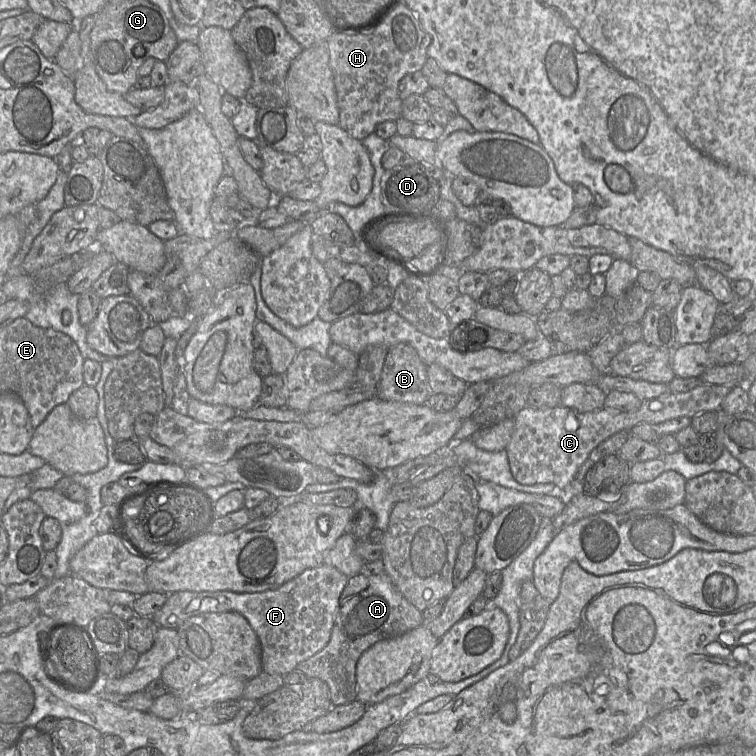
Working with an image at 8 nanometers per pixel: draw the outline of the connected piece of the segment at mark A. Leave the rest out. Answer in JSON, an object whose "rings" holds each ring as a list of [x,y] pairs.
{"rings":[[[384,572],[349,578],[336,608],[331,636],[323,649],[296,667],[308,678],[319,678],[329,688],[334,706],[357,700],[356,665],[364,651],[376,642],[400,636],[423,623],[423,615],[413,606]]]}

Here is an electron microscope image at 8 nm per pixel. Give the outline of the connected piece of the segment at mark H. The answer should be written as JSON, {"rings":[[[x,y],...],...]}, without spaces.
{"rings":[[[405,2],[396,4],[386,18],[368,33],[333,33],[326,43],[341,129],[362,141],[375,131],[378,124],[402,117],[399,82],[405,75],[423,68],[431,43],[430,35]]]}

